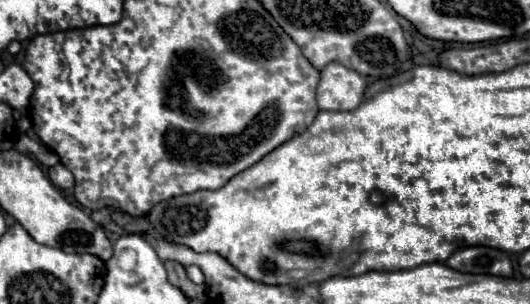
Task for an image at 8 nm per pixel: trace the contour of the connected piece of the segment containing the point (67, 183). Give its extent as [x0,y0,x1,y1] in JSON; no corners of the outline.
[47,164,75,194]

